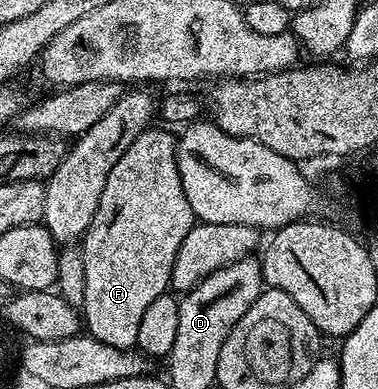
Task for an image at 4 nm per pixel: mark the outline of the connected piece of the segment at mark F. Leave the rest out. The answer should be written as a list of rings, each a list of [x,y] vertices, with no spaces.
[[[149,128],[142,131],[126,152],[122,153],[121,159],[106,177],[101,202],[82,237],[86,264],[82,322],[91,337],[102,340],[102,344],[110,344],[110,348],[131,350],[136,346],[142,315],[153,300],[158,300],[158,296],[169,289],[178,248],[182,240],[186,240],[186,232],[190,232],[198,222],[186,200],[186,192],[182,192],[182,176],[178,176],[178,138],[175,133],[171,134],[171,129],[168,130]]]

